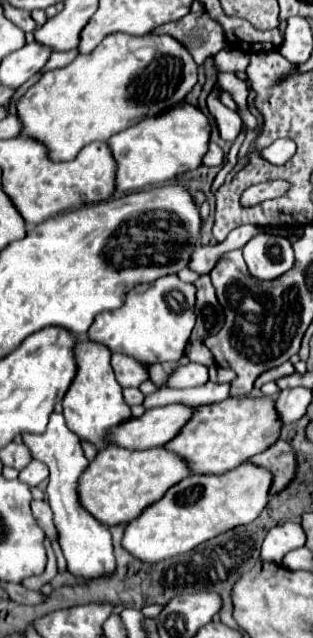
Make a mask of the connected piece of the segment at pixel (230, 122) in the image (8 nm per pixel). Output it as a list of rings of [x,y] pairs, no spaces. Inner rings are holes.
[[[219,85],[213,87],[211,95],[207,97],[207,107],[209,107],[209,113],[215,117],[215,123],[217,123],[217,129],[219,129],[219,135],[223,141],[235,141],[235,137],[239,135],[243,123],[241,123],[241,117],[227,109],[219,99],[217,99],[217,93],[219,93]]]

